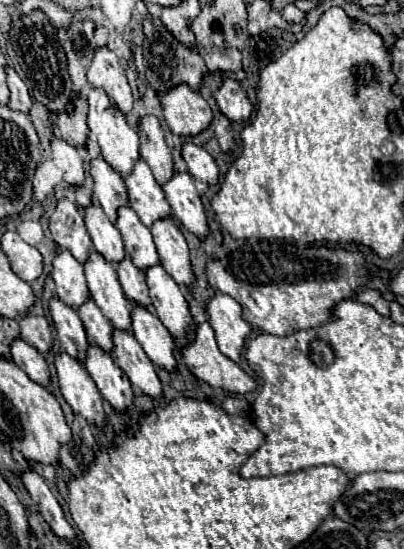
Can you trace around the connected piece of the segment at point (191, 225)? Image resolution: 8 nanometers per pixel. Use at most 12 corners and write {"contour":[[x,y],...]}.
{"contour":[[174,173],[162,189],[174,219],[204,241],[208,221],[194,179]]}

